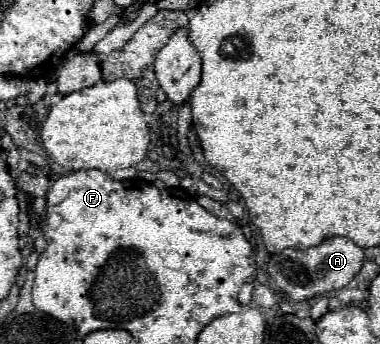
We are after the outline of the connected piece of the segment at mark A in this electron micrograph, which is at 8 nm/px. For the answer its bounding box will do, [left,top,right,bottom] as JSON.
[267,236,363,300]

